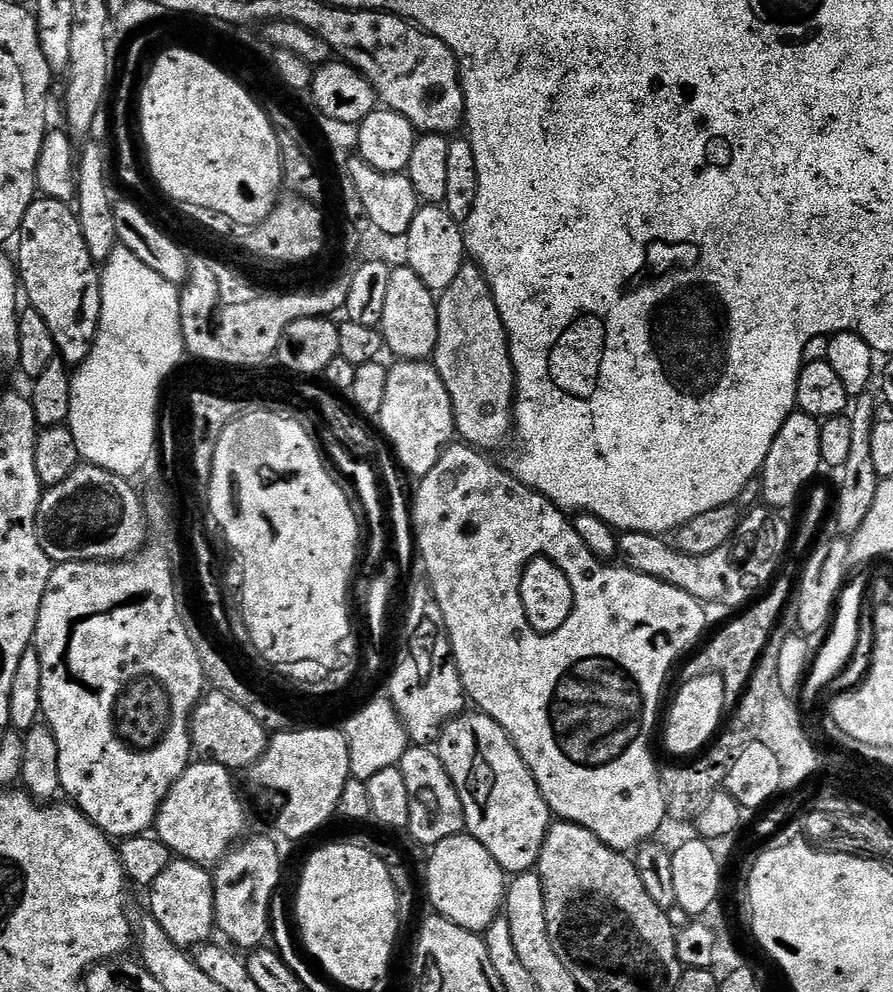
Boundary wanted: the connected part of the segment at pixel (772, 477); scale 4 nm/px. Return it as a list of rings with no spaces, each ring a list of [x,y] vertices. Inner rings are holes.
[[[799,410],[789,415],[786,422],[783,423],[782,429],[778,432],[778,437],[774,440],[774,445],[770,448],[764,467],[761,468],[761,499],[767,507],[785,510],[784,508],[792,505],[797,500],[802,488],[815,476],[816,472],[821,471],[820,425],[821,423],[813,416]]]

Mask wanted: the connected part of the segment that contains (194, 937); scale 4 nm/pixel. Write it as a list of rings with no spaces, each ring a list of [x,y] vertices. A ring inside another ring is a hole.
[[[176,858],[170,866],[166,866],[166,870],[162,870],[162,874],[158,874],[158,878],[154,878],[152,887],[147,889],[148,904],[152,907],[149,908],[150,915],[158,922],[158,926],[162,926],[162,930],[166,930],[166,934],[175,944],[201,946],[213,939],[212,932],[214,933],[216,928],[216,903],[214,902],[216,887],[212,877],[213,873],[205,865]]]

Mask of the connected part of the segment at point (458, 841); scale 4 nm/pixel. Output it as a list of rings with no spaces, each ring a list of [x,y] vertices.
[[[467,834],[446,838],[434,845],[431,852],[432,857],[428,860],[428,900],[436,907],[433,909],[466,930],[477,934],[483,933],[484,929],[490,927],[496,921],[496,917],[501,915],[504,907],[506,891],[504,869],[498,866],[498,862],[494,862],[494,858],[490,858],[490,850],[486,850],[482,842],[478,842],[473,836]]]

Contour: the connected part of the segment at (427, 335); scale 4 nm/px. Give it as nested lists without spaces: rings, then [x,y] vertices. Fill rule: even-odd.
[[[407,266],[392,268],[390,287],[386,293],[386,310],[382,310],[379,329],[384,334],[387,351],[400,360],[427,361],[435,353],[438,342],[438,300],[428,287]]]

